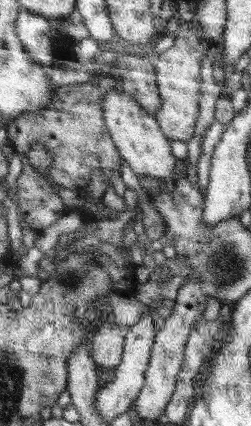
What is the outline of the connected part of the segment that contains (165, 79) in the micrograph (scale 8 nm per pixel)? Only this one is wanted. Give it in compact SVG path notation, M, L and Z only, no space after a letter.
M188 19L180 21L174 45L156 56L153 61L155 79L161 99L161 107L156 110L155 118L165 135L172 140L188 142L194 136L194 126L198 120L198 94L200 94L200 68L204 58L204 46L194 36Z

